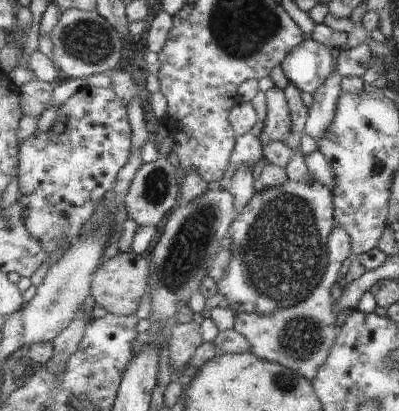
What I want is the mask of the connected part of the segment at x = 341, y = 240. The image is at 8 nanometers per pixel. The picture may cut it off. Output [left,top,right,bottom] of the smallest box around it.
[235,226,353,382]

